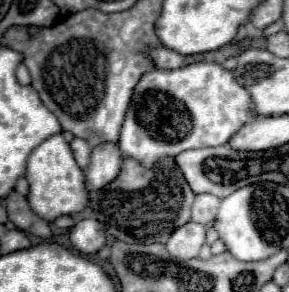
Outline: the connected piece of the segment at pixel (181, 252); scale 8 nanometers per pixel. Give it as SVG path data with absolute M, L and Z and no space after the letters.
M187 222L187 226L181 226L171 234L167 242L167 252L175 260L191 260L199 256L199 248L205 244L205 226Z

